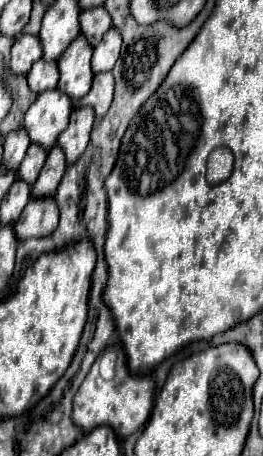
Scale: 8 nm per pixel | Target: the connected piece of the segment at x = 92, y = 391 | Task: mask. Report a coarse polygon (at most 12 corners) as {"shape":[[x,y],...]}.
{"shape":[[116,344],[116,374],[98,360],[74,396],[72,422],[84,432],[140,430],[154,406],[154,378],[130,374]]}

